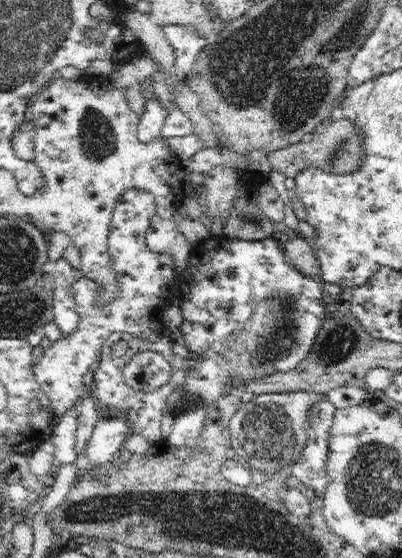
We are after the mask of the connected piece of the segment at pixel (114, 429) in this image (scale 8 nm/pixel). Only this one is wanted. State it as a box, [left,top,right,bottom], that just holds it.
[85,415,131,466]

